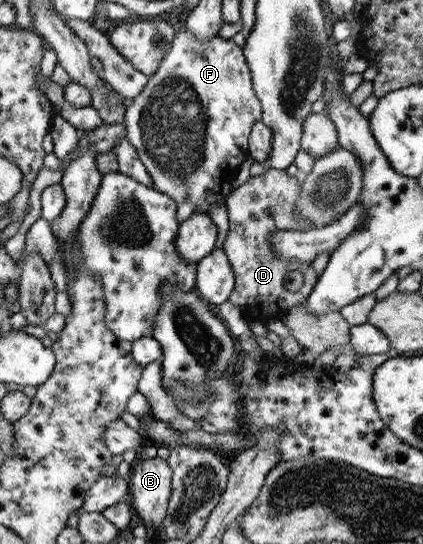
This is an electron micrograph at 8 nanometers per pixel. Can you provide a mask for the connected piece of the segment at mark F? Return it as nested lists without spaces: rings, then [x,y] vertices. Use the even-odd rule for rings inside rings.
[[[185,27],[175,34],[164,58],[160,60],[160,64],[158,64],[154,74],[146,77],[145,84],[142,86],[140,92],[138,92],[138,95],[127,102],[123,124],[126,130],[125,138],[130,145],[134,146],[136,154],[138,154],[138,158],[140,158],[140,163],[144,166],[144,170],[148,172],[153,182],[152,189],[168,196],[168,198],[176,202],[176,205],[186,200],[190,203],[194,202],[194,212],[208,213],[210,204],[222,203],[225,197],[232,191],[231,183],[236,179],[238,167],[242,161],[249,157],[249,153],[246,149],[248,134],[250,133],[252,124],[256,123],[258,120],[261,120],[261,105],[252,91],[248,64],[246,60],[244,60],[241,49],[238,48],[232,40],[221,39],[217,36],[210,37],[209,39],[197,39],[197,37],[190,31],[187,31]]]

